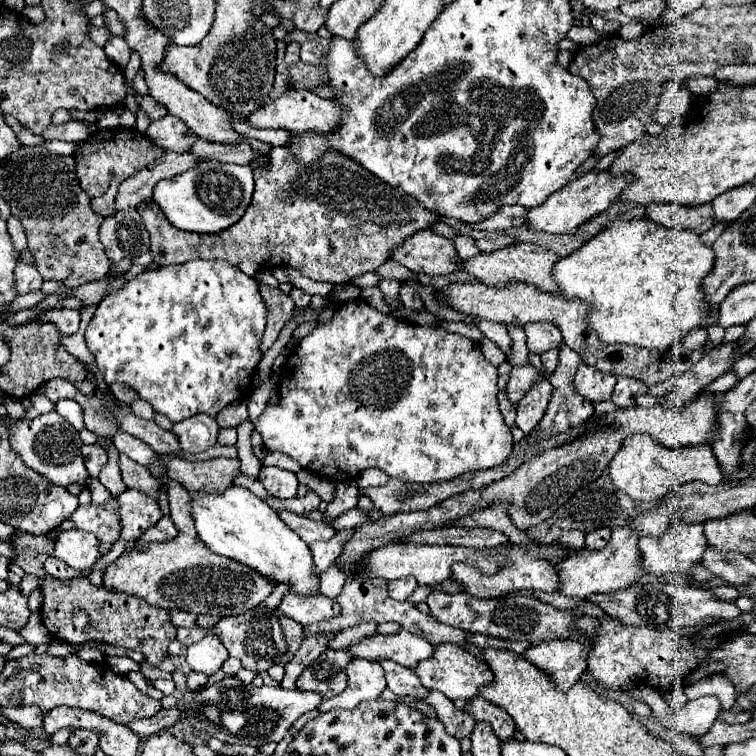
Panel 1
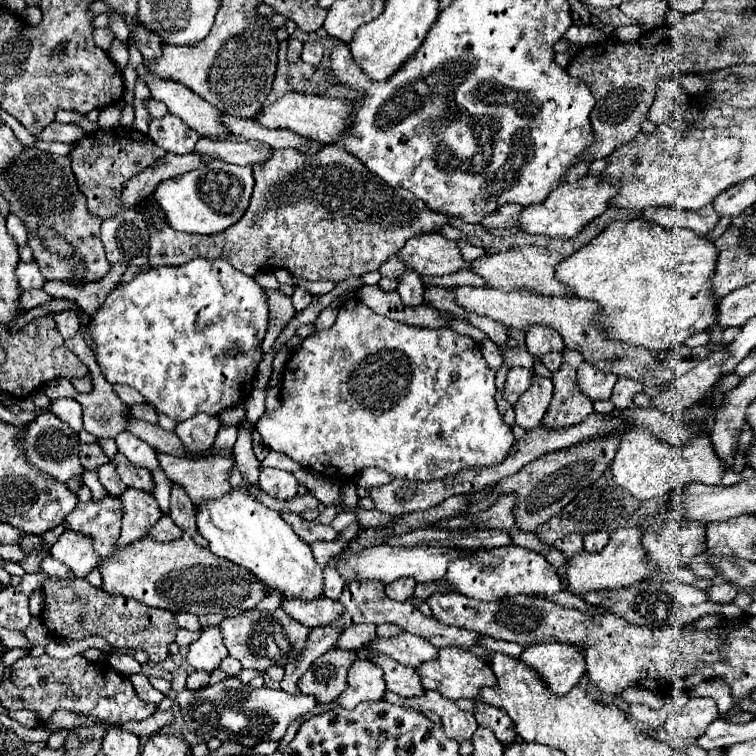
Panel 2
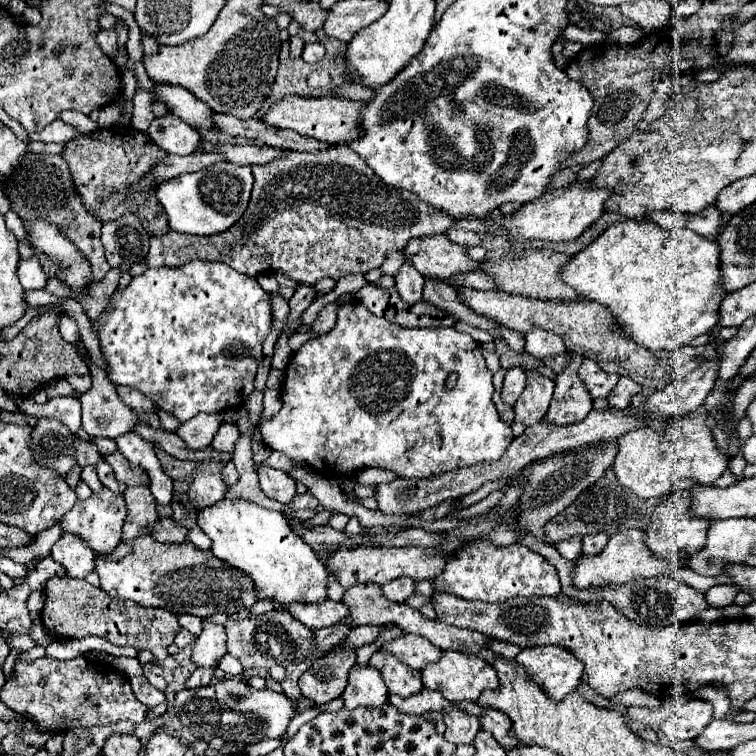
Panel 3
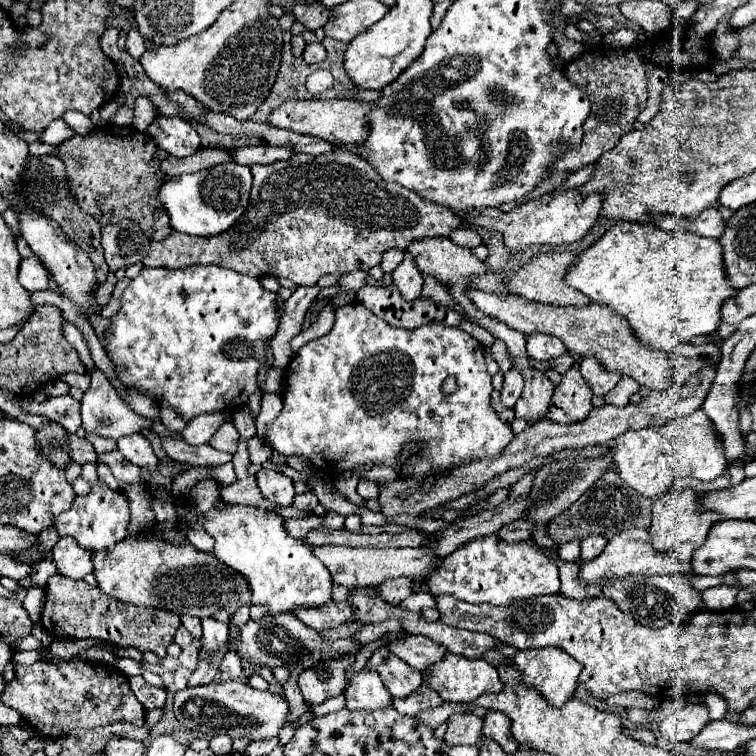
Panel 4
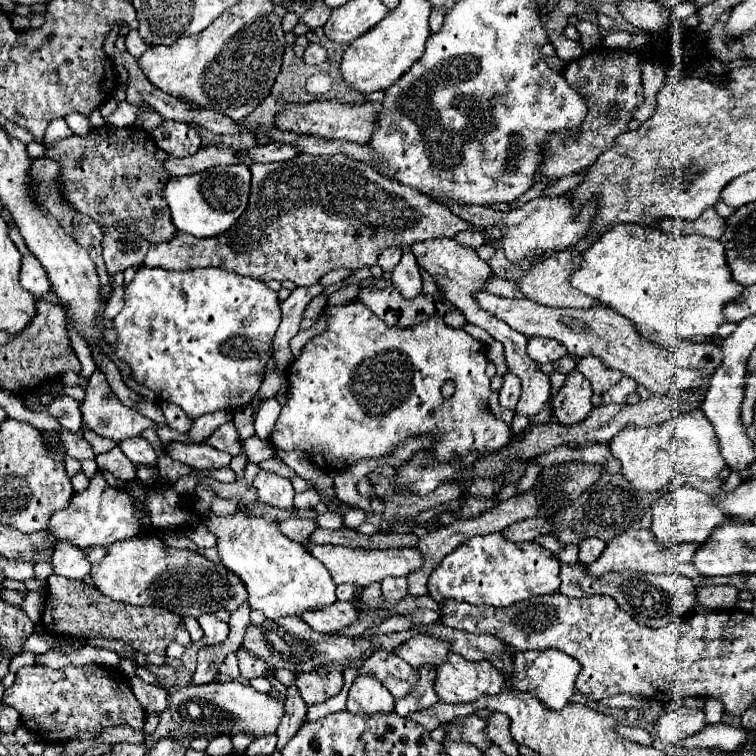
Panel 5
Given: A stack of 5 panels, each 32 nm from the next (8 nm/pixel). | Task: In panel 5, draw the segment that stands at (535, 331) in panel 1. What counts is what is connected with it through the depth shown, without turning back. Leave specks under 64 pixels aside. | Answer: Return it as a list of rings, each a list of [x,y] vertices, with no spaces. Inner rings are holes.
[[[542,336],[528,338],[528,356],[534,362],[556,362],[560,356],[566,354],[566,348],[558,340],[548,340]]]

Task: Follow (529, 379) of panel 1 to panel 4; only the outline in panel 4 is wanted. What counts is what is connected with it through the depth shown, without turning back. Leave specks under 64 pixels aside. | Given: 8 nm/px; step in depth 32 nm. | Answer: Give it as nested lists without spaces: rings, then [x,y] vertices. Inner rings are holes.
[[[516,368],[508,370],[504,374],[504,388],[502,388],[502,404],[508,408],[514,408],[516,400],[520,398],[524,388],[524,376],[520,376],[520,372],[516,372]]]

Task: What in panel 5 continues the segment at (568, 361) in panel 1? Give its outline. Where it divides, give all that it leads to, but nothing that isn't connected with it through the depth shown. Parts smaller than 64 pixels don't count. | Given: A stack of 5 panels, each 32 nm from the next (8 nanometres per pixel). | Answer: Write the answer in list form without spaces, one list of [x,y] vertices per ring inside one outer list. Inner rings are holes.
[[[572,370],[566,376],[562,388],[552,396],[552,416],[556,422],[572,426],[588,418],[592,406],[592,388],[578,370]]]

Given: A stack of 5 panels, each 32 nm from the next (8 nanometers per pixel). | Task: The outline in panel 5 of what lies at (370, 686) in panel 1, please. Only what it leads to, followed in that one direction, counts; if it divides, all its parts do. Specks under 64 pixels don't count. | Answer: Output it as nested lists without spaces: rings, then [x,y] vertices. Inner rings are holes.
[[[356,676],[348,692],[348,712],[390,712],[394,710],[392,694],[374,676]]]

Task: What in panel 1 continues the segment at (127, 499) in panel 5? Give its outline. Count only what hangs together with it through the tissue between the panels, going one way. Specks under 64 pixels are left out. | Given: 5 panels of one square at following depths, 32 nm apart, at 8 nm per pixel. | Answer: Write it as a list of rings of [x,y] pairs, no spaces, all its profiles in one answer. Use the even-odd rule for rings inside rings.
[[[112,500],[108,506],[78,506],[78,510],[72,514],[72,520],[78,530],[92,532],[102,542],[102,552],[106,554],[110,546],[118,540],[120,530],[120,514],[118,514],[118,502]]]

